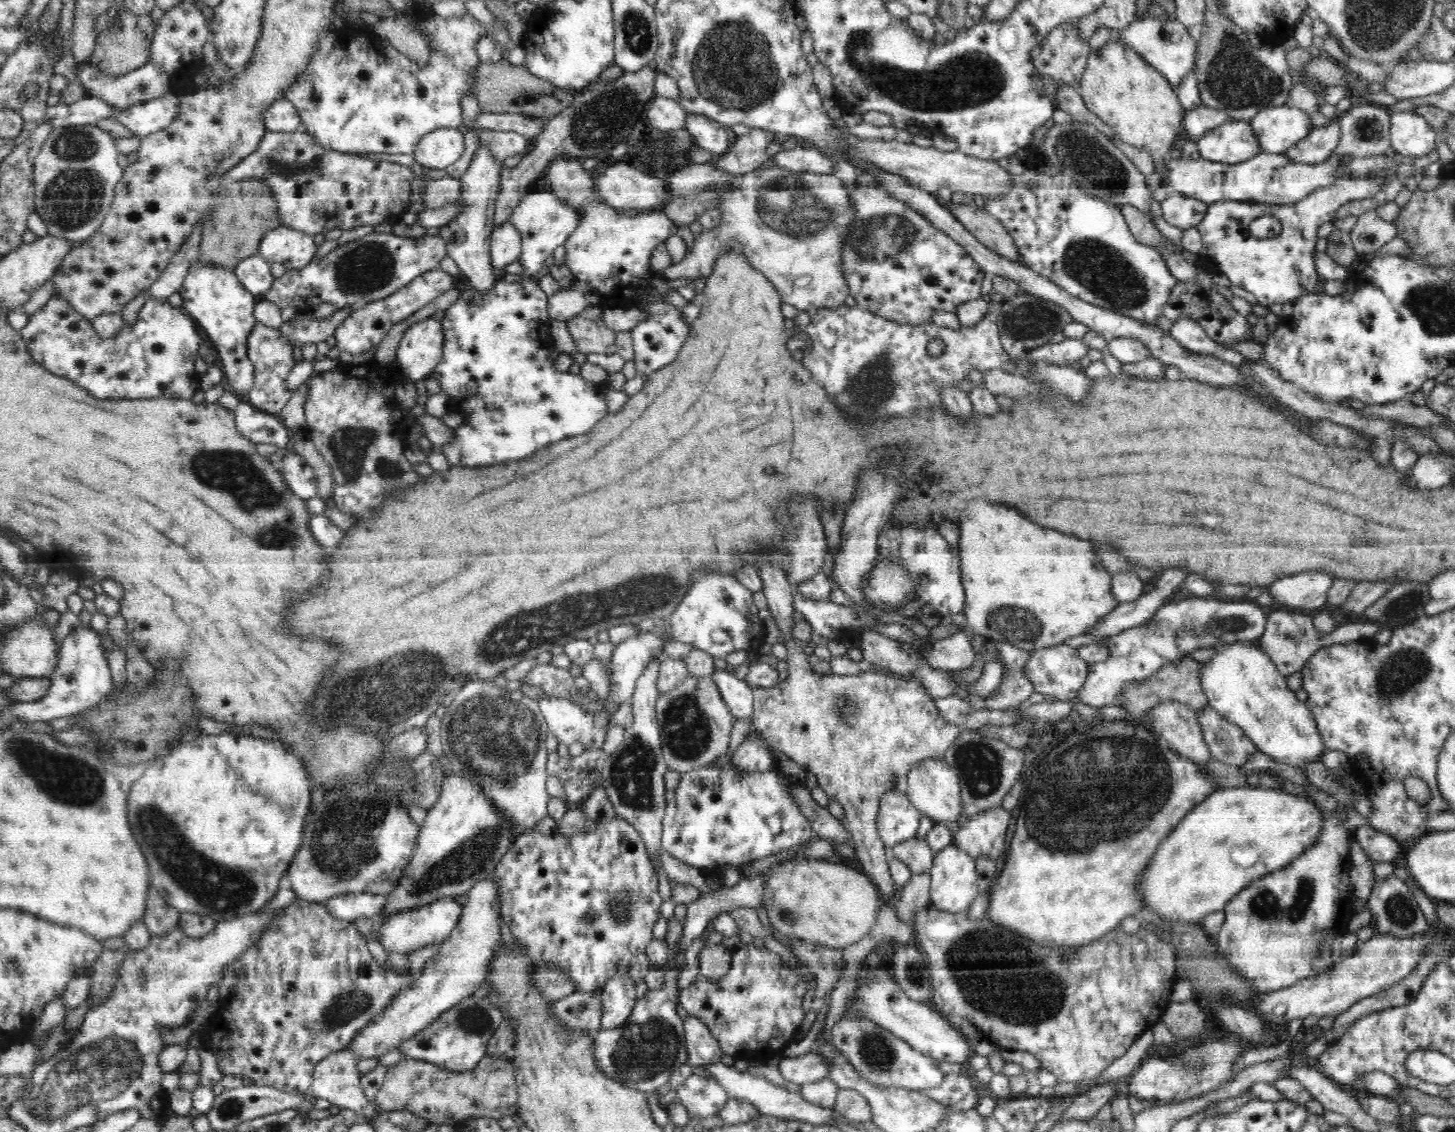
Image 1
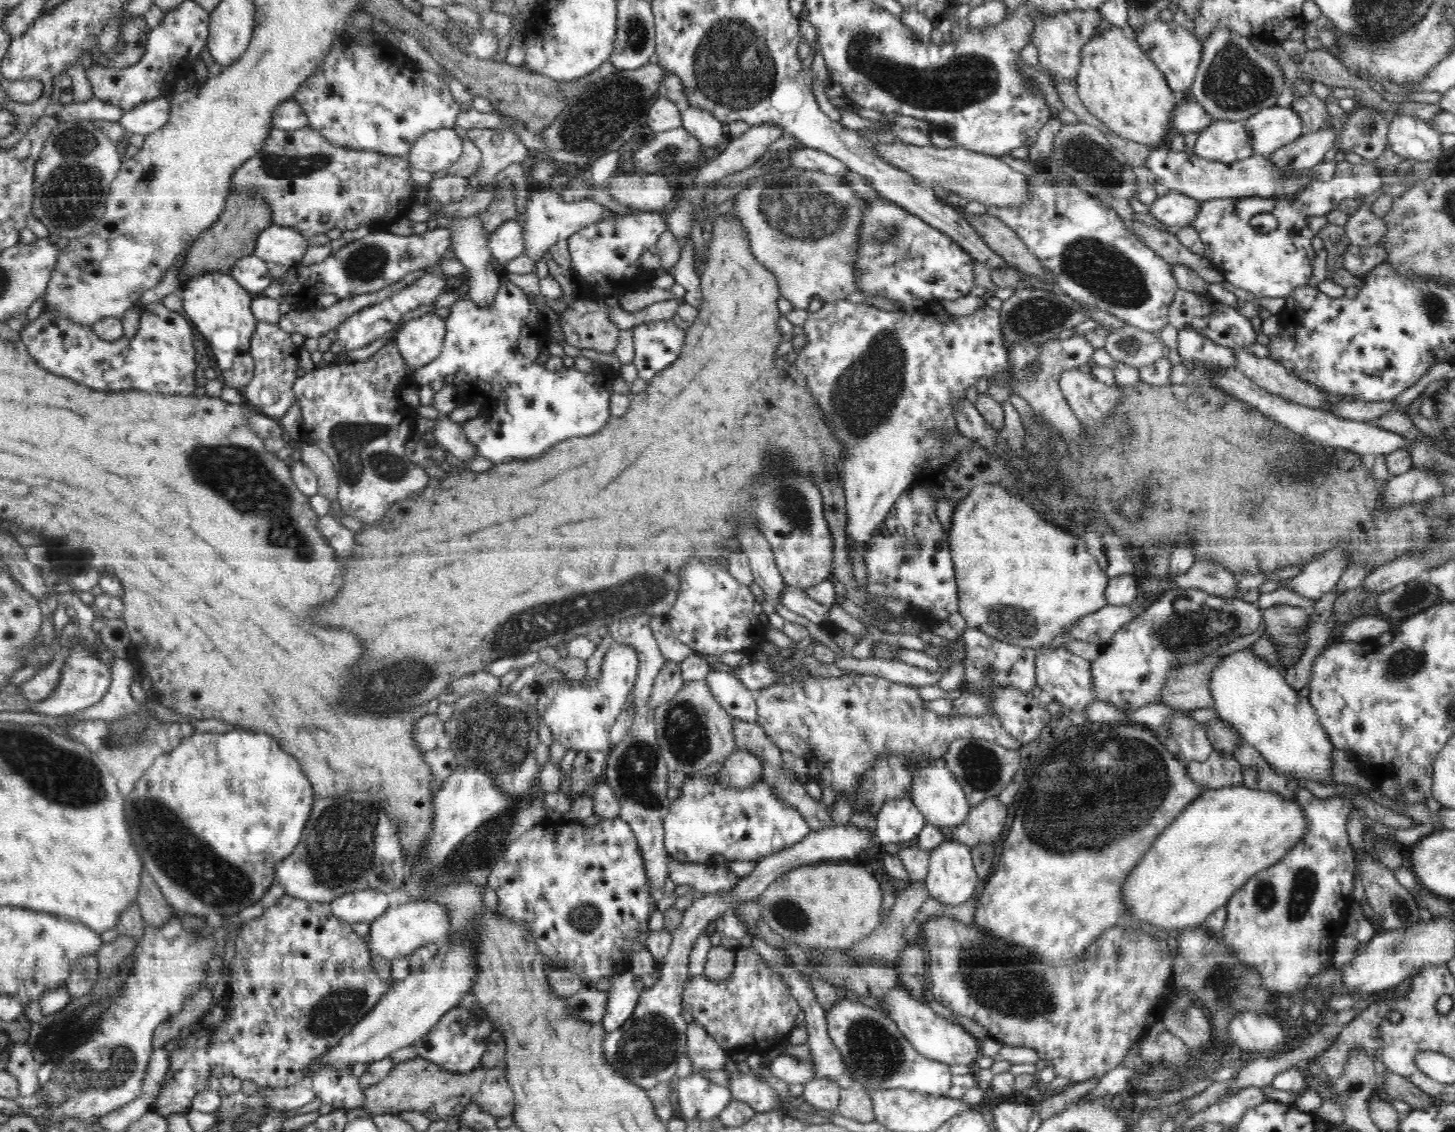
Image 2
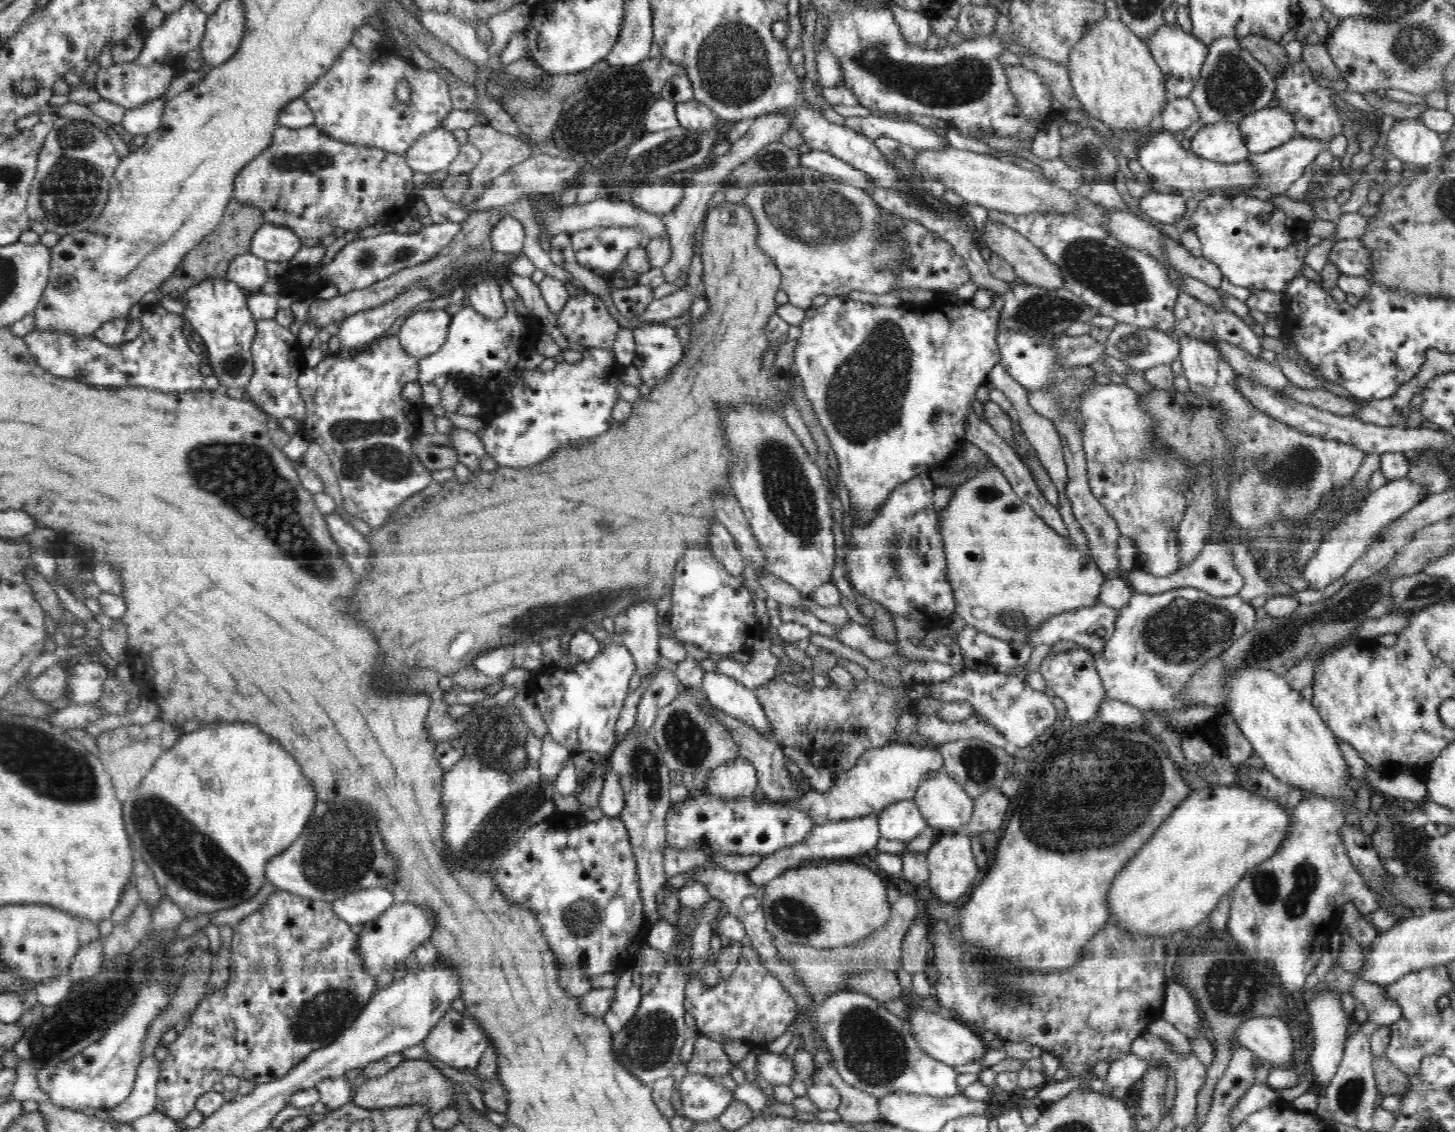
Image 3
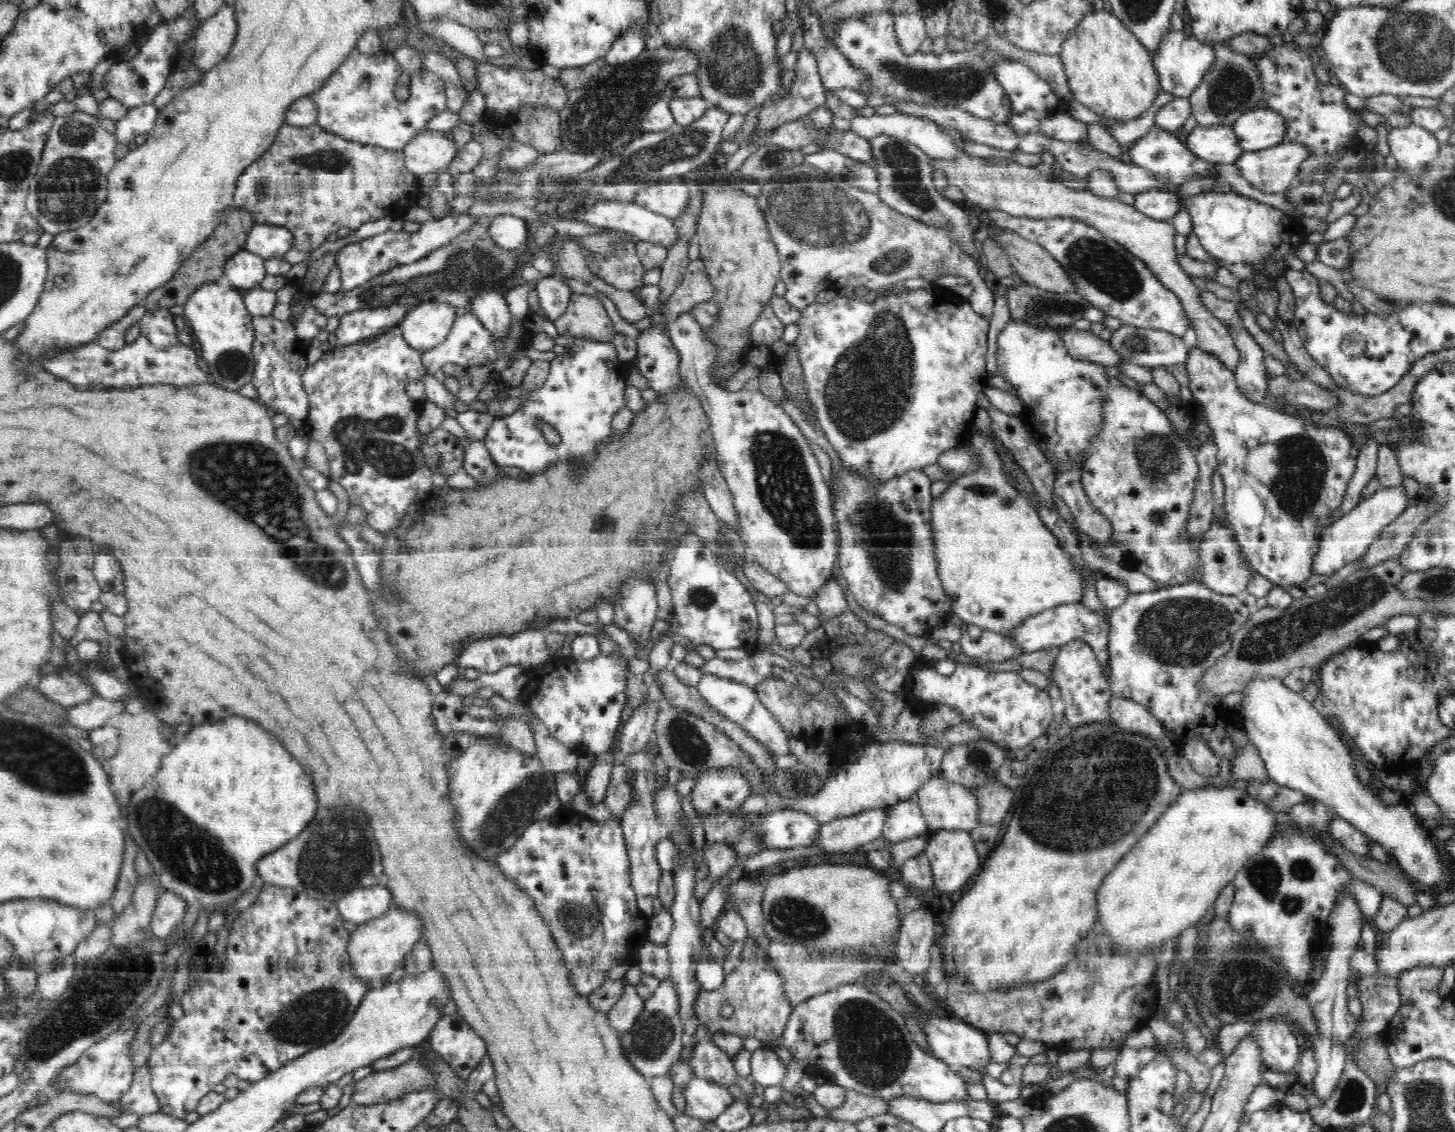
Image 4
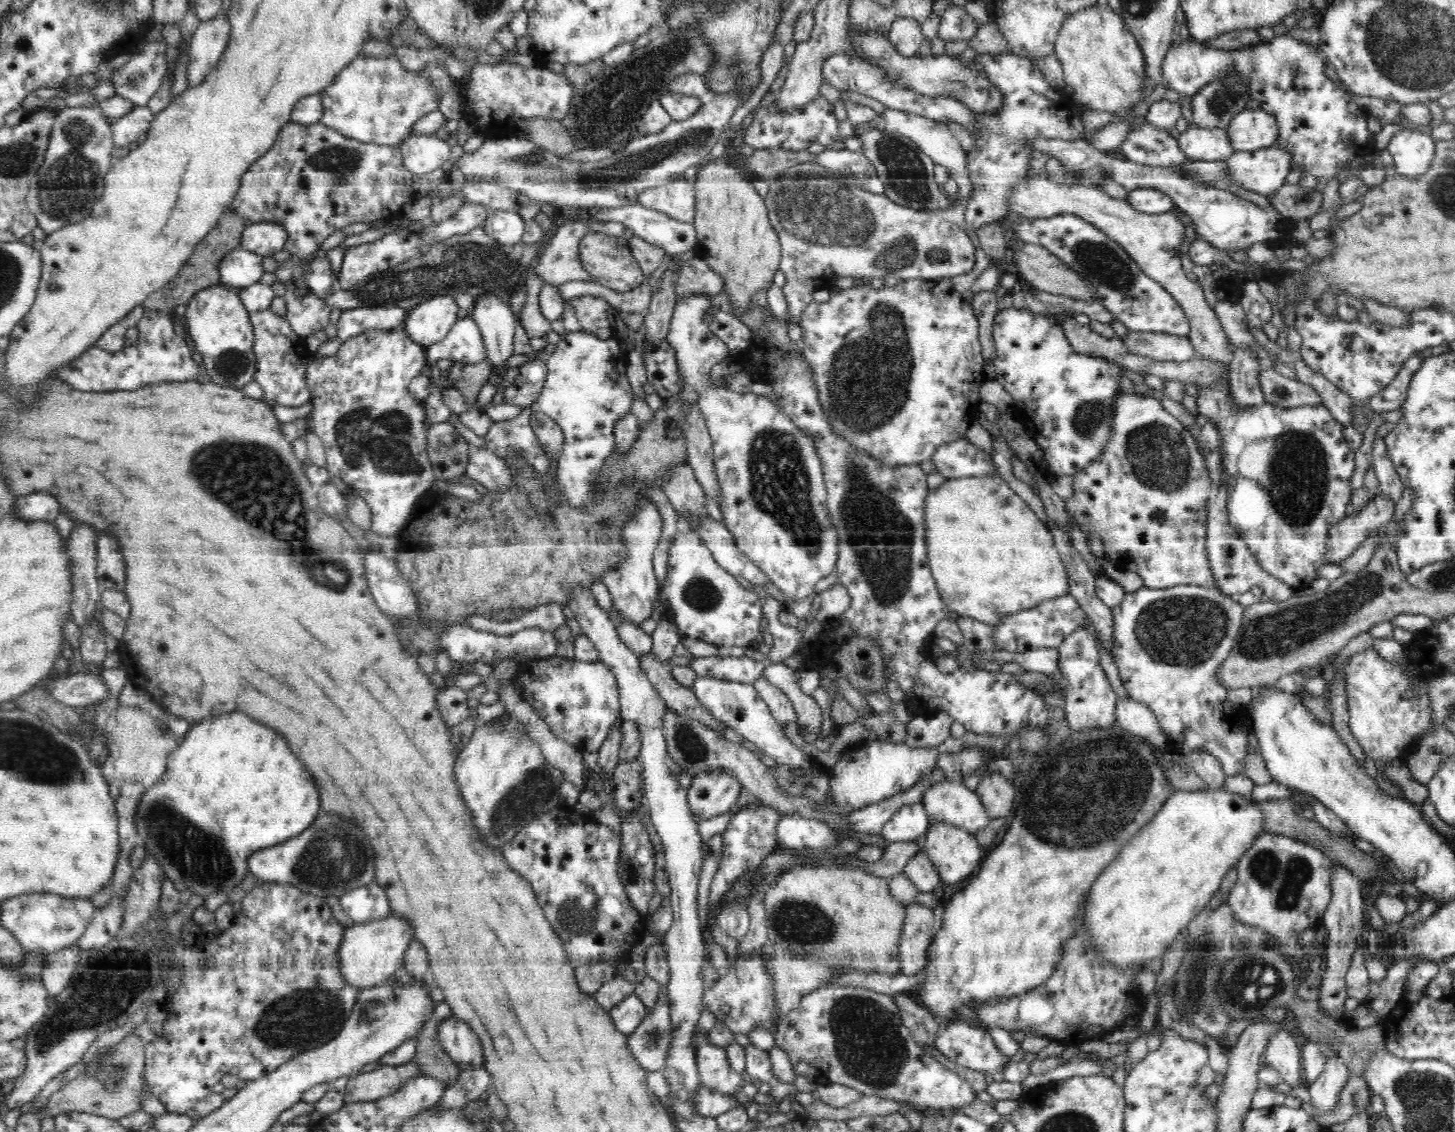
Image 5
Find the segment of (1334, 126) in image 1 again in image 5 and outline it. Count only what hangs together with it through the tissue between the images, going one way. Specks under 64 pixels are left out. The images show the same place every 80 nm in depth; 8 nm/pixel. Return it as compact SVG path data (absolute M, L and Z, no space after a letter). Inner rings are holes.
M1275 146L1237 151L1226 160L1226 178L1240 188L1269 195L1284 184L1292 166L1291 154Z

